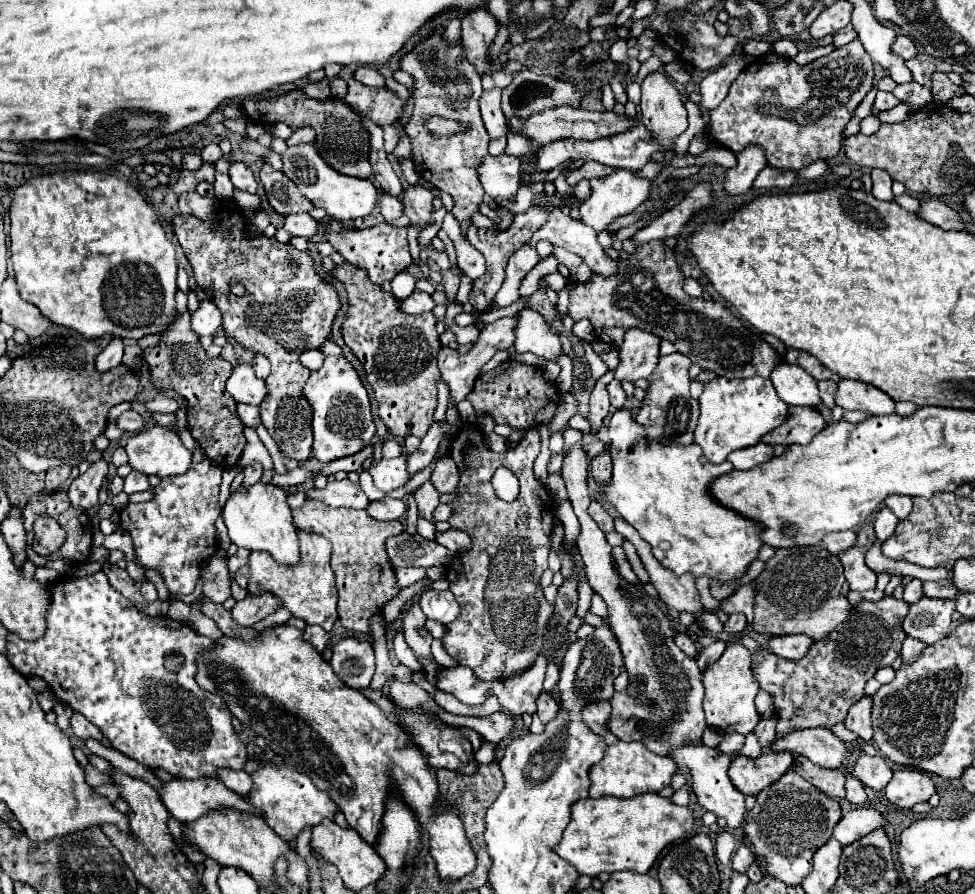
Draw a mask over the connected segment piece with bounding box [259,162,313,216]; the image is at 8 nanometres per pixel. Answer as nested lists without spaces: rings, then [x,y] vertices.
[[[265,162],[259,176],[261,176],[261,182],[265,186],[269,204],[281,216],[309,212],[313,208],[313,204],[299,192],[299,188],[295,188],[295,184],[291,184],[291,180],[283,172],[273,170],[271,164]]]

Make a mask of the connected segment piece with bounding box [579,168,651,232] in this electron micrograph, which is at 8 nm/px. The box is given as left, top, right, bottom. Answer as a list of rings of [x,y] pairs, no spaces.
[[[617,168],[613,174],[605,176],[605,178],[593,178],[591,180],[591,198],[585,200],[581,204],[581,208],[579,208],[581,210],[581,220],[587,226],[591,226],[595,232],[601,232],[617,216],[633,212],[641,202],[647,200],[649,194],[651,194],[651,180],[639,178],[637,172],[631,172],[631,170],[625,170],[625,168]]]

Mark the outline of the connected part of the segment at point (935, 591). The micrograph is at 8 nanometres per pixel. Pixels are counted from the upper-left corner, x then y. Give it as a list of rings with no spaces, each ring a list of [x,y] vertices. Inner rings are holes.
[[[937,580],[937,582],[923,582],[923,594],[929,598],[955,598],[957,588],[951,580]]]

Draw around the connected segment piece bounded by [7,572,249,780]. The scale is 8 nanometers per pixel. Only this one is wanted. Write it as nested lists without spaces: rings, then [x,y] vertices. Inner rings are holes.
[[[95,572],[93,576],[89,578],[69,578],[69,576],[61,576],[57,584],[51,586],[51,610],[49,610],[49,616],[47,616],[47,632],[41,640],[37,642],[27,642],[27,640],[21,640],[19,636],[15,634],[7,634],[7,656],[13,664],[13,668],[17,672],[21,672],[23,676],[39,676],[43,678],[51,690],[55,692],[55,696],[69,704],[75,712],[83,714],[87,720],[91,720],[111,742],[111,746],[119,752],[123,752],[125,756],[133,758],[135,762],[151,768],[151,770],[165,770],[169,772],[173,778],[185,778],[185,780],[197,780],[201,776],[207,776],[207,778],[215,778],[219,780],[219,770],[221,768],[229,768],[229,770],[243,770],[245,764],[247,764],[247,744],[239,738],[239,734],[235,732],[233,724],[231,724],[231,712],[227,708],[227,704],[223,704],[223,698],[221,696],[215,696],[207,690],[203,690],[197,682],[195,682],[195,672],[197,672],[197,660],[201,656],[205,656],[207,652],[213,652],[215,650],[215,642],[209,640],[207,636],[201,636],[197,634],[191,626],[187,626],[185,622],[175,622],[171,618],[149,618],[145,614],[141,614],[129,600],[125,600],[123,596],[119,596],[119,592],[113,590],[113,586],[109,584],[107,576],[103,572]],[[171,650],[177,650],[177,652],[183,652],[185,656],[185,664],[179,672],[167,672],[165,666],[163,666],[163,656]]]

